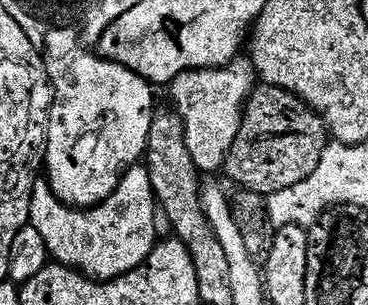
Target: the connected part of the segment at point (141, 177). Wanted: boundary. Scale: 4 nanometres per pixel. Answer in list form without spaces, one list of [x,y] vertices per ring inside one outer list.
[[[146,165],[132,166],[119,179],[118,188],[104,202],[90,208],[66,206],[53,193],[47,180],[37,182],[29,190],[29,200],[35,204],[35,221],[31,224],[41,234],[48,255],[58,265],[70,266],[92,280],[110,282],[138,268],[151,254],[157,241],[157,203]]]

